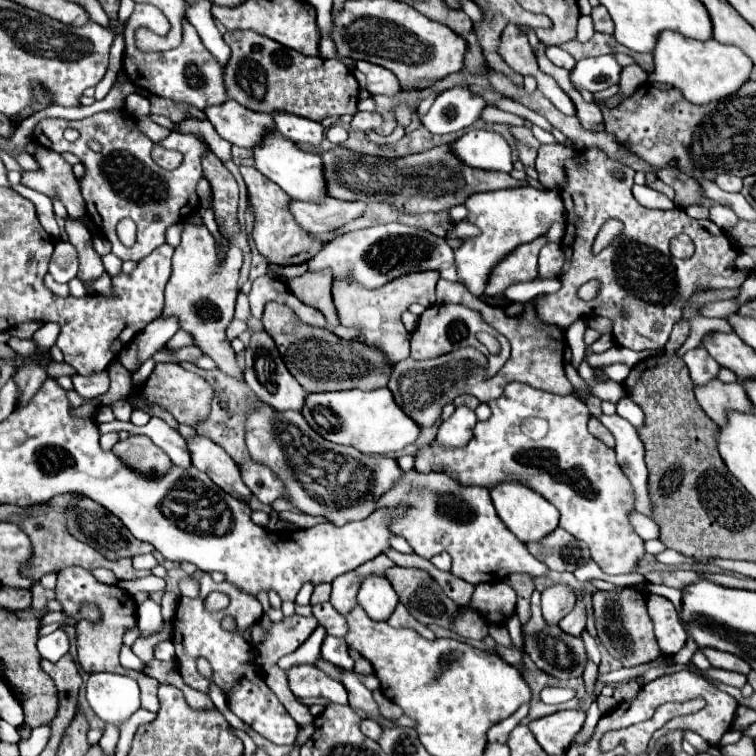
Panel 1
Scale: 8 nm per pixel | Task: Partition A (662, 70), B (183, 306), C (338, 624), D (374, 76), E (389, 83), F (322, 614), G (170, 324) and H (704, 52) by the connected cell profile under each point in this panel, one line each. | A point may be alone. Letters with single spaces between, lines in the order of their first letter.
A H
B
C F
D E
G

